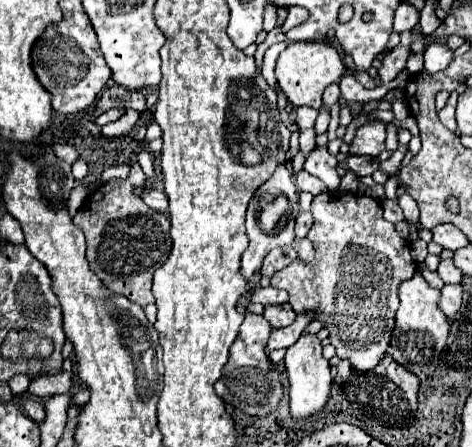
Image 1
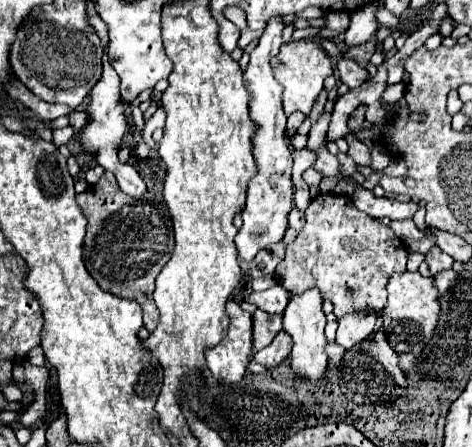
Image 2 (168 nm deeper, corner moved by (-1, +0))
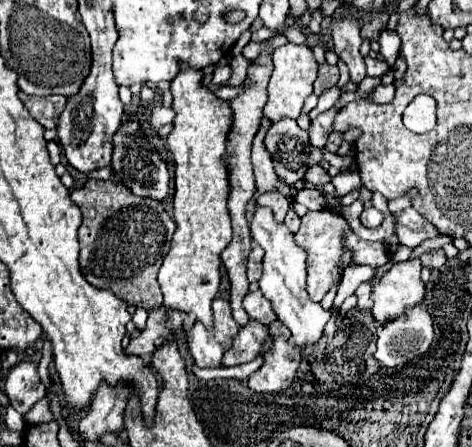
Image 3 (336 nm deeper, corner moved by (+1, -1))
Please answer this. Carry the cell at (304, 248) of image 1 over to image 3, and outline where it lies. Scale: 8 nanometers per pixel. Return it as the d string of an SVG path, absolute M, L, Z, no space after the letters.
M274 190L274 192L264 192L260 194L260 198L256 198L256 202L260 202L260 206L268 206L274 210L274 216L276 220L284 220L288 208L290 208L290 202L288 198L280 192L280 190Z

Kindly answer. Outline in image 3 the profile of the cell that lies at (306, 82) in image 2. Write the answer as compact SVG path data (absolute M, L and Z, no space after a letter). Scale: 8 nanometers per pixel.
M284 44L274 50L272 54L274 60L274 72L268 84L268 104L264 106L264 116L272 122L282 120L282 118L298 118L300 110L304 106L304 100L312 94L312 84L318 74L318 64L314 60L314 54L308 46L300 44Z

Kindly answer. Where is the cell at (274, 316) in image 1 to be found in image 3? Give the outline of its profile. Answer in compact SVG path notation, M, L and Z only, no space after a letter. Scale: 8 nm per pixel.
M250 320L248 326L240 328L238 336L232 342L232 348L224 354L224 362L222 366L238 366L244 362L250 362L258 356L260 352L260 344L268 338L268 328Z

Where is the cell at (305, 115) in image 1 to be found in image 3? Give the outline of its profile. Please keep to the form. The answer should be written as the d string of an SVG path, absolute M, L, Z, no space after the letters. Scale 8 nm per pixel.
M290 118L274 122L268 128L264 136L264 146L272 154L276 176L288 186L294 186L298 180L304 180L304 174L312 164L326 160L326 152L314 148L308 140L308 132L302 130L296 120Z

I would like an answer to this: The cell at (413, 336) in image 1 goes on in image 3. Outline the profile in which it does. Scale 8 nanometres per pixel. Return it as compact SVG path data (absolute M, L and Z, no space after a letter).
M408 260L394 264L382 278L372 286L372 316L378 324L384 324L400 314L408 306L424 300L424 284L420 280L420 260Z

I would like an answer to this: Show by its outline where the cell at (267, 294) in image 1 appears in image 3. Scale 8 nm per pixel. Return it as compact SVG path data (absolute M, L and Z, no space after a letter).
M260 290L256 292L248 292L244 298L244 310L248 312L248 316L264 326L270 326L272 322L276 322L276 314L272 314L272 302L268 302L268 298L264 298L264 294L260 294Z

